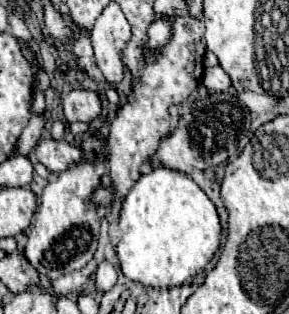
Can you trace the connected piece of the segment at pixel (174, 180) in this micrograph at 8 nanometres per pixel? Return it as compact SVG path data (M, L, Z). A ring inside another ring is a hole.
M155 168L135 182L135 186L131 188L131 192L123 202L119 230L121 240L117 244L117 256L123 274L129 280L155 290L177 288L195 274L199 274L211 262L221 240L221 224L213 202L189 176L167 168Z

